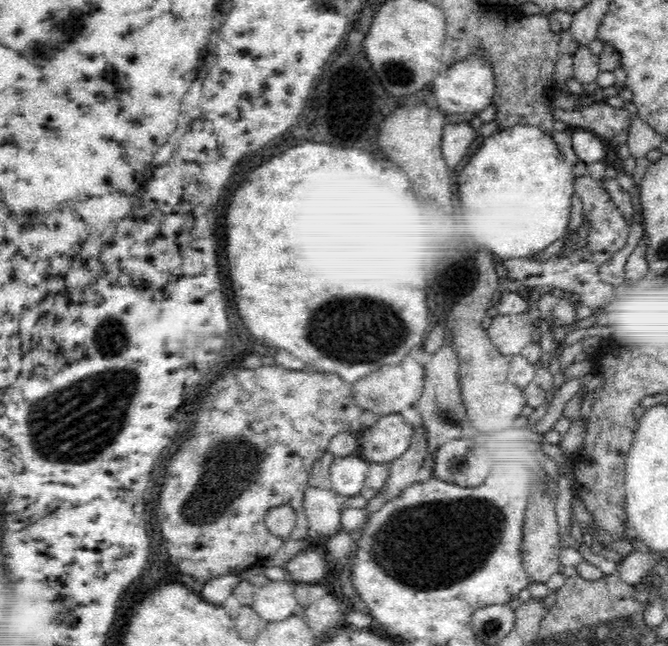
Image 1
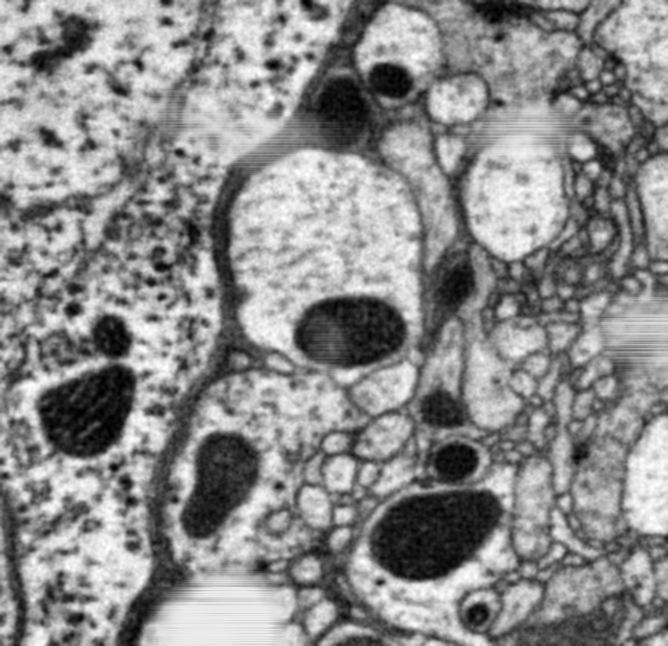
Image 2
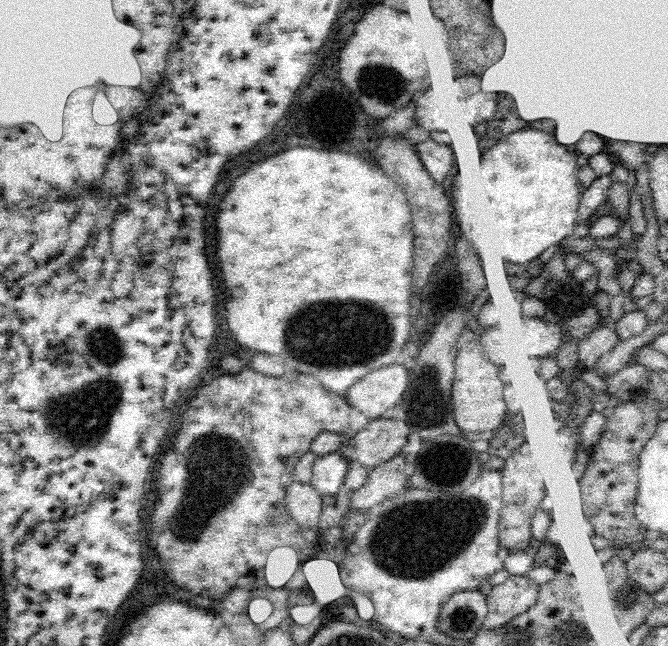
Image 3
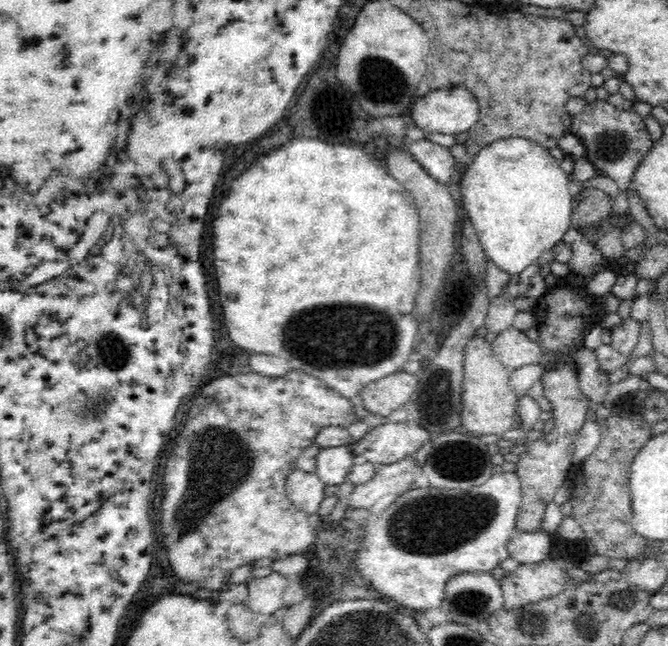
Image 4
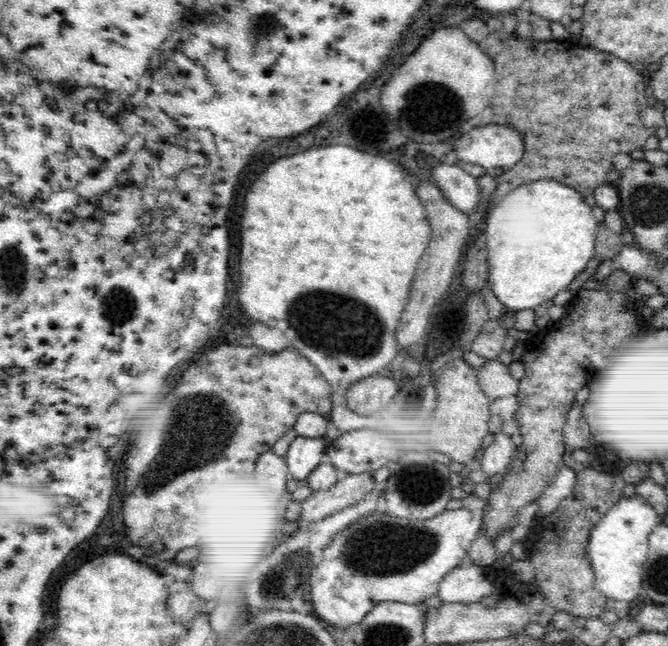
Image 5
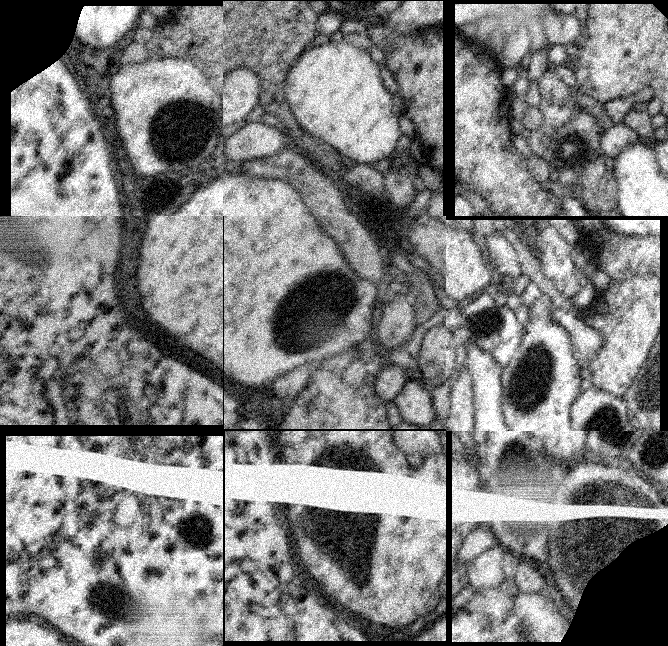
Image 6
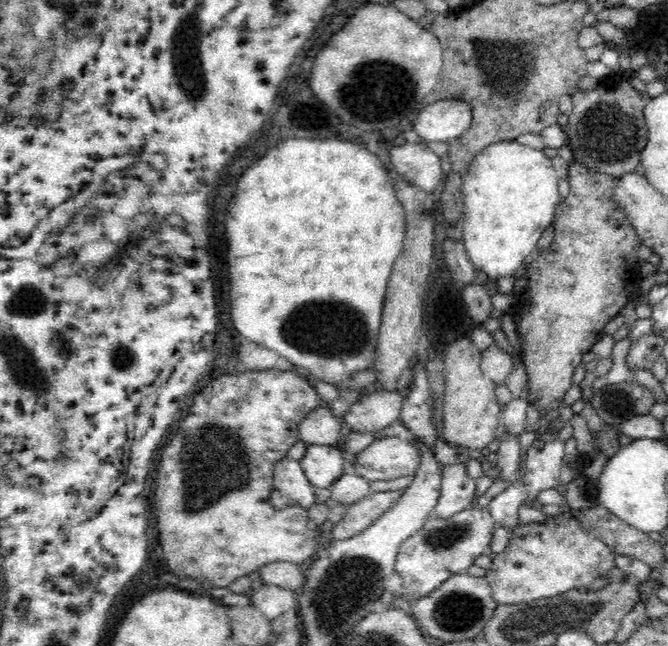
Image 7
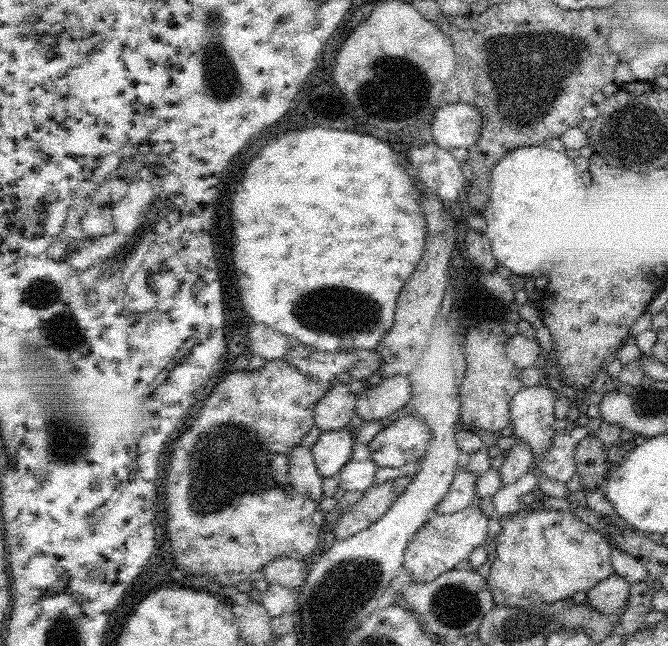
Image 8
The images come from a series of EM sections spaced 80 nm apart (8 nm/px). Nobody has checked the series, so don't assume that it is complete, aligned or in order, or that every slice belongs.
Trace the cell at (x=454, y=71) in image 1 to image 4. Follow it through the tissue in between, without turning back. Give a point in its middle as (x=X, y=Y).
(x=451, y=111)

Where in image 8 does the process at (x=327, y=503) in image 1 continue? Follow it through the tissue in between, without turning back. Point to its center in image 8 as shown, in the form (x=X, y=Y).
(x=303, y=474)

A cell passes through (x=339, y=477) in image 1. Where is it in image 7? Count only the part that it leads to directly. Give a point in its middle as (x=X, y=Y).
(x=323, y=463)

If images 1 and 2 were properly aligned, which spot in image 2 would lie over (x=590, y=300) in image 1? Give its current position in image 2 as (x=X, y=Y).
(x=588, y=302)

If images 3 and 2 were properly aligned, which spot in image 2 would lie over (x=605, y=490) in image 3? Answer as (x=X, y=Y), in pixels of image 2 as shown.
(x=592, y=494)

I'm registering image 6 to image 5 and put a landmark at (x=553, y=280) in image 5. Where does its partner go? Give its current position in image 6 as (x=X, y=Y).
(x=382, y=103)

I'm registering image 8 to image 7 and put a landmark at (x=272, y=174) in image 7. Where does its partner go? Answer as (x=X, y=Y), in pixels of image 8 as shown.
(x=289, y=159)

